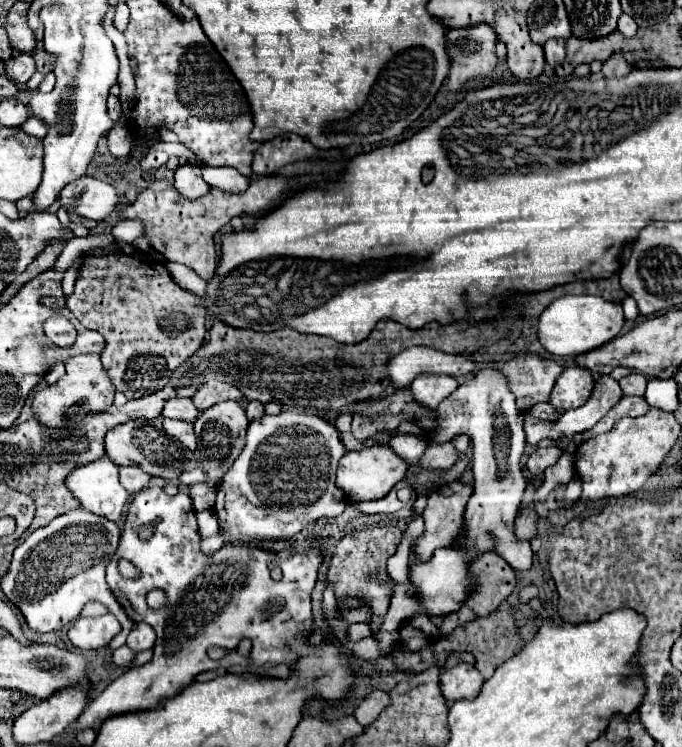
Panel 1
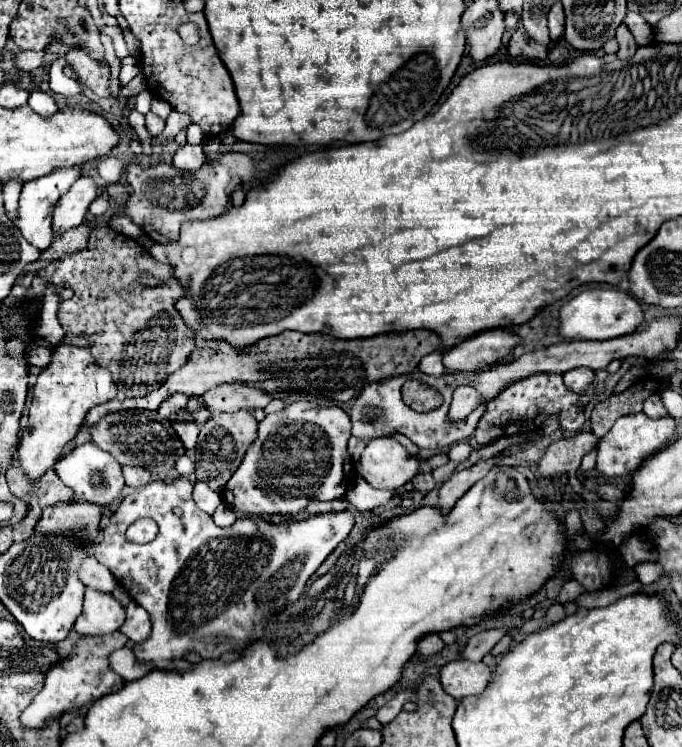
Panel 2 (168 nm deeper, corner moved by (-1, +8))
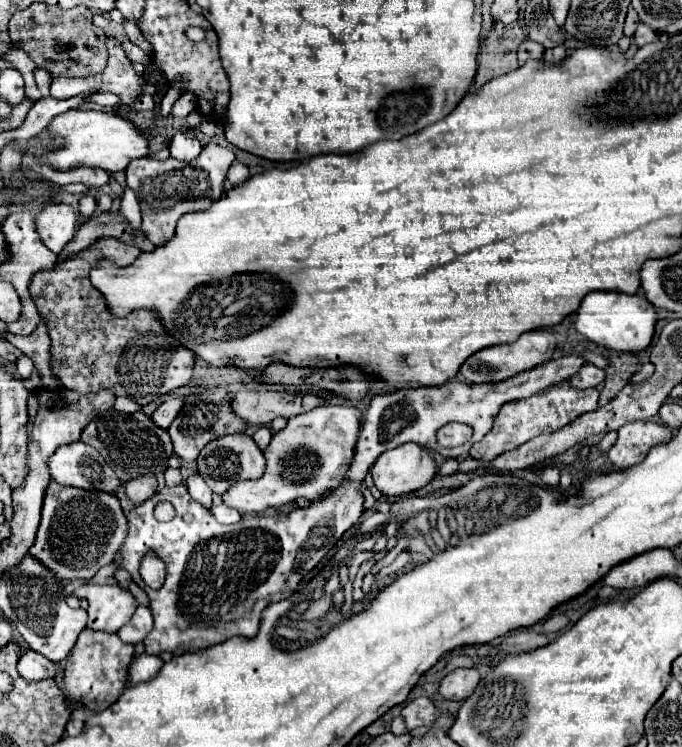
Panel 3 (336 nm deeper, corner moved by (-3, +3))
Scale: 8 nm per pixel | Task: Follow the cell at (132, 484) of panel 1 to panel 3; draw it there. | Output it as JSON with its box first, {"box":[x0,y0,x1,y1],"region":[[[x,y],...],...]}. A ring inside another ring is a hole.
{"box":[125,476,157,504],"region":[[[155,476],[135,478],[125,484],[125,490],[127,490],[127,496],[133,504],[141,504],[157,492],[157,480],[155,480]]]}

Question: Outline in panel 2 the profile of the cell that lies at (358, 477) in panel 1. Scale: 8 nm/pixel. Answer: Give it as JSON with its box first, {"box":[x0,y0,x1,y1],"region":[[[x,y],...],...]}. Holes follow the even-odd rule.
{"box":[355,437,419,489],"region":[[[381,437],[365,445],[355,467],[373,489],[399,489],[419,471],[419,461],[395,439]]]}

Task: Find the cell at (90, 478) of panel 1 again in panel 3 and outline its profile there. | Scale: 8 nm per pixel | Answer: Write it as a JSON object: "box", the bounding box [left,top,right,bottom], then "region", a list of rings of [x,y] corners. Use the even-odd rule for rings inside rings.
{"box":[47,440,121,492],"region":[[[77,440],[59,446],[47,462],[51,478],[63,486],[77,486],[83,490],[115,492],[121,482],[107,466],[105,458],[85,442]]]}

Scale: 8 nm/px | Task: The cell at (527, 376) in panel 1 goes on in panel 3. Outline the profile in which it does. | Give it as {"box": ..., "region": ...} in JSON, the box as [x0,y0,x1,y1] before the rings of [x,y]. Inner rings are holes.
{"box":[469,382,599,462],"region":[[[561,382],[561,384],[555,384],[547,390],[541,390],[539,394],[533,394],[525,400],[507,402],[507,404],[501,406],[501,410],[499,410],[499,414],[493,422],[493,428],[485,434],[485,438],[481,442],[477,442],[469,450],[469,454],[477,460],[491,462],[499,454],[515,450],[515,448],[519,448],[521,444],[525,444],[527,440],[531,440],[539,434],[551,434],[551,432],[567,426],[569,422],[573,422],[581,414],[597,410],[597,400],[599,400],[599,390],[597,388],[575,390],[575,388],[571,388],[569,382]]]}

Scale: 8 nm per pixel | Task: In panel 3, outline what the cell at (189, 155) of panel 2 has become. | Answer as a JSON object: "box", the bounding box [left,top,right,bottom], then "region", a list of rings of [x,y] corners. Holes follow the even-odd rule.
{"box":[171,130,201,162],"region":[[[179,130],[173,140],[171,140],[171,156],[181,160],[181,162],[191,162],[199,156],[201,152],[201,144],[195,136],[195,130]]]}

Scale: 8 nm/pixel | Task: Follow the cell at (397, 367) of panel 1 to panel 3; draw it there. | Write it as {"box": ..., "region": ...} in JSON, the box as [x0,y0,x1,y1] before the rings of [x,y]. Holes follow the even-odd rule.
{"box":[461,330,557,384],"region":[[[533,330],[525,332],[519,336],[517,342],[513,344],[499,344],[499,346],[489,346],[479,352],[475,352],[471,358],[465,360],[461,366],[461,376],[473,384],[485,384],[485,382],[503,382],[509,380],[521,372],[527,372],[531,368],[537,368],[545,362],[551,360],[551,354],[555,352],[557,340],[549,330]]]}

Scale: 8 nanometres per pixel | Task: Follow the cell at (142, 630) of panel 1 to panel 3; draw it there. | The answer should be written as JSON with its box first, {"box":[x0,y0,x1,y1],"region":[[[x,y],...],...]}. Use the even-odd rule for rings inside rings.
{"box":[119,606,153,644],"region":[[[139,606],[137,612],[133,614],[133,618],[123,626],[119,628],[119,638],[123,642],[129,642],[129,644],[137,644],[137,642],[143,642],[145,636],[153,630],[153,616],[151,616],[151,610],[145,608],[145,606]]]}

